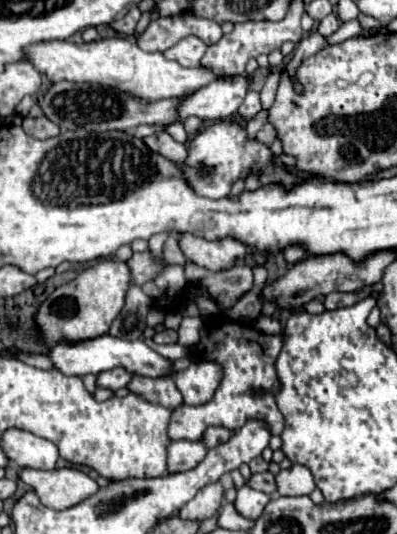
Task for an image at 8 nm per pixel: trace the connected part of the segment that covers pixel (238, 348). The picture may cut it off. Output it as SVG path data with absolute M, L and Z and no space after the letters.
M217 317L217 321L211 319L203 329L203 341L195 345L191 353L193 353L193 359L197 361L201 359L219 361L223 365L223 381L209 403L199 407L181 405L179 409L173 411L171 423L169 423L169 437L199 441L203 431L211 425L237 431L247 423L247 419L259 419L267 425L271 435L281 435L285 419L275 405L275 393L279 391L275 359L279 355L281 345L283 345L281 335L265 335L265 333L259 333L255 327L231 323L221 317Z

